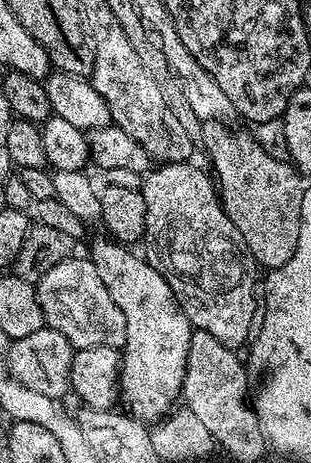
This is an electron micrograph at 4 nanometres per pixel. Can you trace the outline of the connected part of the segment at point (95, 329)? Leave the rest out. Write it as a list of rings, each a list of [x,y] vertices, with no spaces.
[[[73,255],[44,273],[35,286],[45,326],[62,333],[77,349],[110,346],[123,348],[126,339],[126,317],[106,290],[97,266],[87,256]]]

